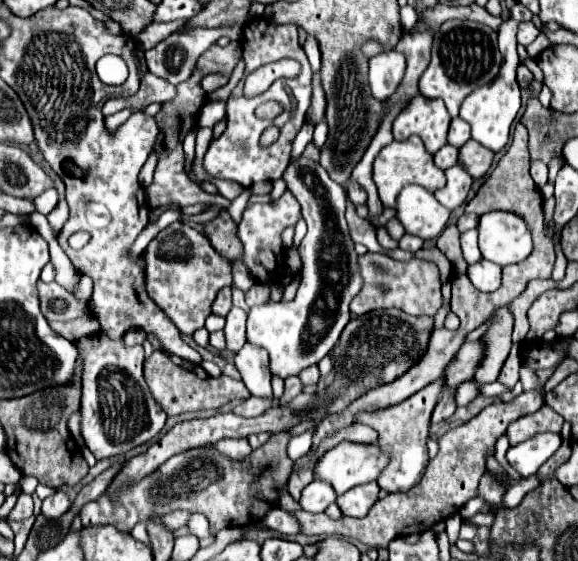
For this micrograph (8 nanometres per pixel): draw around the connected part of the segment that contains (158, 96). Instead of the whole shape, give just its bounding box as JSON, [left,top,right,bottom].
[103,74,175,116]

